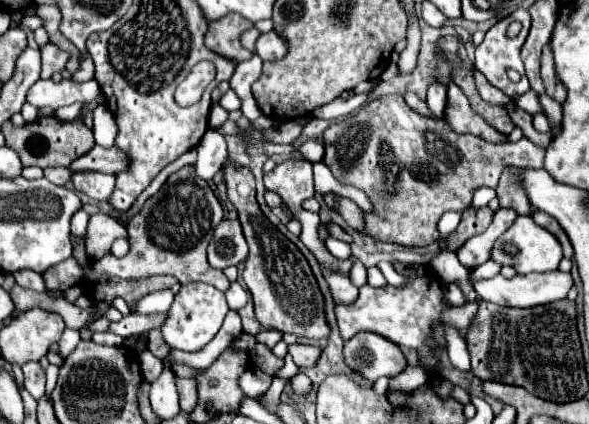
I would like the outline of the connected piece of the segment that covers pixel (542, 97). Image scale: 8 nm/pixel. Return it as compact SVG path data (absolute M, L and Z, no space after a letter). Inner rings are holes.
M539 94L539 104L543 108L543 114L549 120L549 126L559 126L561 124L561 104L557 104L553 98L549 98L547 94Z

